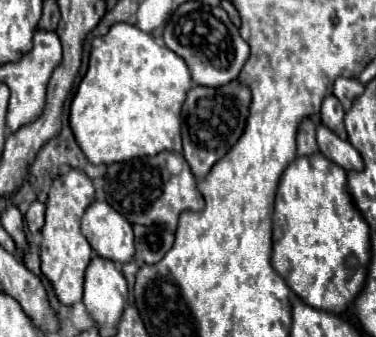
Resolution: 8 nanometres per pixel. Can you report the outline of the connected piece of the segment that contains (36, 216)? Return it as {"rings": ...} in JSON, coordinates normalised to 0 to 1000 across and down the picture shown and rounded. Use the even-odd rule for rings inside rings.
{"rings":[[[90,596],[90,602],[74,614],[74,626],[69,626],[69,638],[64,638],[64,656],[69,656],[80,691],[112,685],[112,674],[117,674],[117,626],[122,626],[122,614],[117,614],[117,602],[106,602],[106,596]]]}

